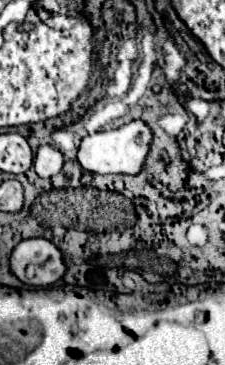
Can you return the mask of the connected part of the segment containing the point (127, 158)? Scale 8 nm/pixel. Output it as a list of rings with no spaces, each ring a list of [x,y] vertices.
[[[134,120],[122,128],[96,132],[82,138],[76,160],[90,174],[138,174],[144,166],[150,140],[152,140],[150,128],[142,120]]]

